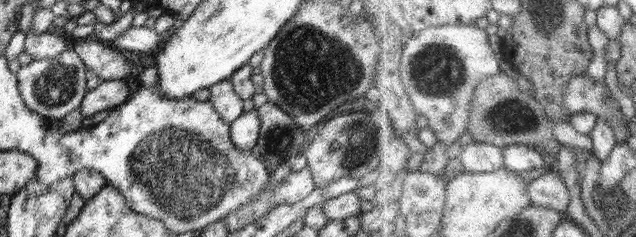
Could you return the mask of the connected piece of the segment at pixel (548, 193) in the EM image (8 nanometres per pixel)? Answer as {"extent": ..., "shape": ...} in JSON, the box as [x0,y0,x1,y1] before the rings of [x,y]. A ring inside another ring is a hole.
{"extent":[529,170,573,212],"shape":[[[549,170],[543,177],[531,181],[529,194],[533,199],[532,206],[551,207],[566,212],[573,202],[573,194],[563,176]]]}

